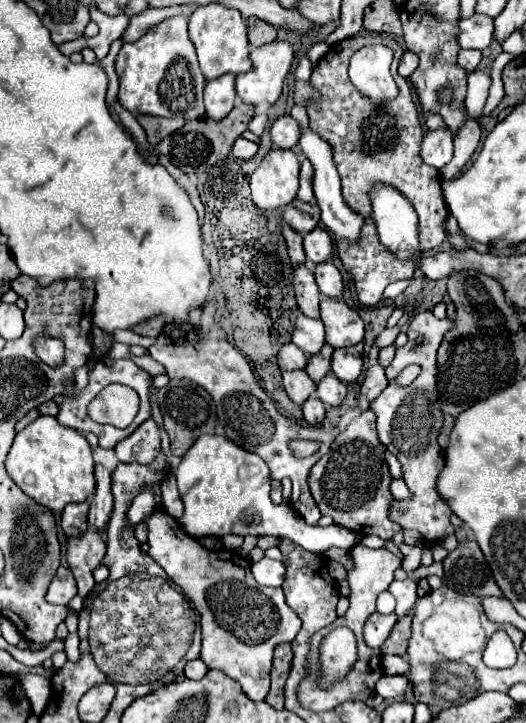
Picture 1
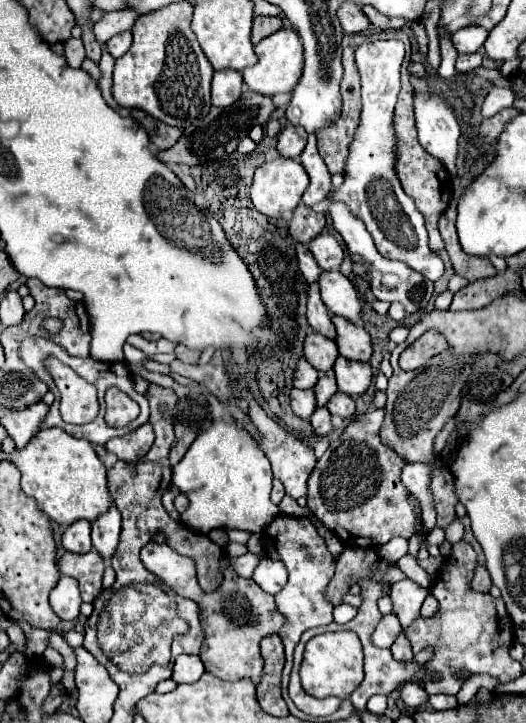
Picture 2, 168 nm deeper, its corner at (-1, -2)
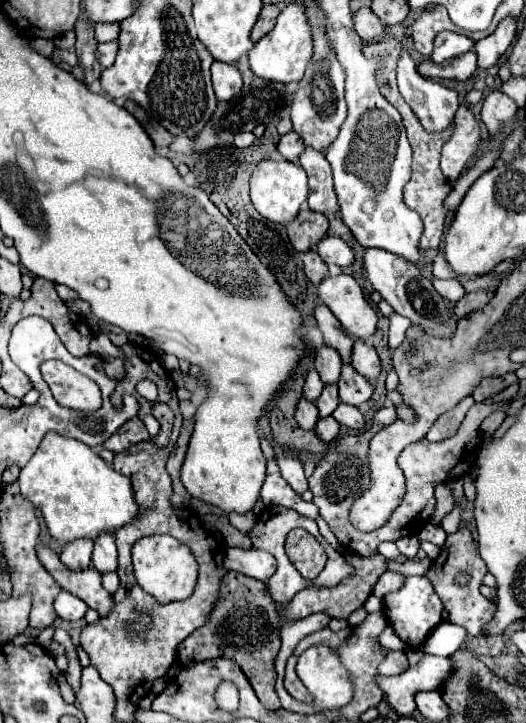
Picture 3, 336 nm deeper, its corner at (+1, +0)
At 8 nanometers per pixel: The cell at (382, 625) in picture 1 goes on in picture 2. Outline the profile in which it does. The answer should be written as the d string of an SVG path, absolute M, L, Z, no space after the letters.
M395 613L383 615L383 619L379 621L379 625L377 625L375 633L373 633L373 643L377 647L389 649L401 631L403 631L403 627L401 627L401 623L399 623Z

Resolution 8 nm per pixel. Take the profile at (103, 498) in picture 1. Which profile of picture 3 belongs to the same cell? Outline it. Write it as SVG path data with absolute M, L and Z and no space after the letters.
M101 533L95 539L93 549L93 565L101 573L117 569L117 547L115 547L115 533Z

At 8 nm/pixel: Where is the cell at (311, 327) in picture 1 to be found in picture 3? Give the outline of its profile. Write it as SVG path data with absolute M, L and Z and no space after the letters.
M327 345L315 347L315 369L321 375L323 383L337 383L339 373L341 373L341 357L335 353L335 349Z

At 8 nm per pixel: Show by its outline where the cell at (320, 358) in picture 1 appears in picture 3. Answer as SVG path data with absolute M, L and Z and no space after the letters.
M325 385L323 393L319 395L319 401L315 401L319 409L319 417L329 417L335 407L339 405L339 395L337 395L337 385Z

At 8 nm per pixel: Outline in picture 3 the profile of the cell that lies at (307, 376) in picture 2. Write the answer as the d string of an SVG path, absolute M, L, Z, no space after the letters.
M311 369L305 377L305 385L303 385L303 397L309 401L315 401L319 397L319 393L323 391L323 383L319 379L319 373L315 369Z

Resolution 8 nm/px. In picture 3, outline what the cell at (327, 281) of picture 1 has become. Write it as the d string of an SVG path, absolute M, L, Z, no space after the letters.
M351 275L325 277L319 285L319 299L331 309L341 325L359 339L369 339L377 325L377 313L365 301L359 283Z

